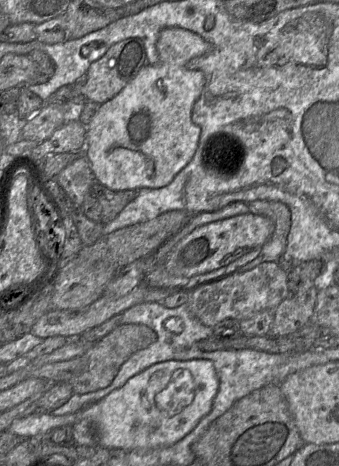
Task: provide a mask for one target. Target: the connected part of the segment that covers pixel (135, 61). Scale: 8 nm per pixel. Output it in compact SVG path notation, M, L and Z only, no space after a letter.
M139 38L113 44L88 68L82 96L87 101L99 104L110 100L125 88L145 64L145 47Z

